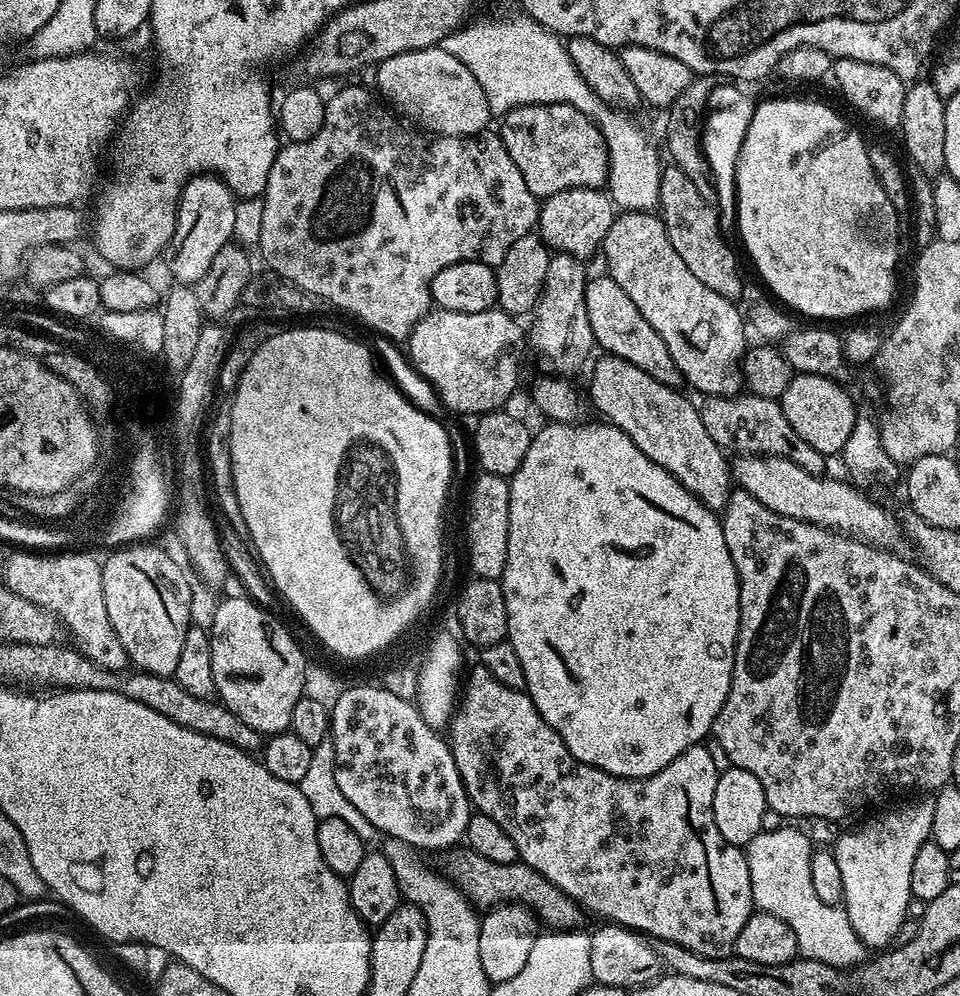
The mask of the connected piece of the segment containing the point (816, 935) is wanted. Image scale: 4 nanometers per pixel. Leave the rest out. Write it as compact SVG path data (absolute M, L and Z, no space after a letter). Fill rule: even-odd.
M794 826L776 828L768 840L764 839L751 840L746 846L753 905L790 926L796 935L796 951L803 959L817 960L841 970L865 963L866 949L858 934L854 934L848 913L843 907L824 904L822 898L814 894L808 873L814 845Z

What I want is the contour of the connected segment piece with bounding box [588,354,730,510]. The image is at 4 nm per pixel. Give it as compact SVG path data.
M611 354L601 357L596 365L591 365L592 381L588 384L593 404L604 415L601 417L622 429L642 454L666 469L707 508L723 510L730 495L730 464L727 459L724 461L725 449L710 438L699 407L692 405L683 391L662 386L662 382L650 378L646 370Z

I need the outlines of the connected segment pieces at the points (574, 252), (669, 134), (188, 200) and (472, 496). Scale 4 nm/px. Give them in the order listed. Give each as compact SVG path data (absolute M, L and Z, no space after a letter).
M571 188L547 197L540 204L536 230L549 249L588 260L603 245L614 220L614 205L607 191L598 188Z
M697 75L693 78L690 86L686 86L686 90L682 90L682 94L678 94L678 98L674 98L674 102L667 109L668 125L664 128L664 140L668 143L667 159L669 156L672 159L669 161L674 167L682 170L682 174L686 174L690 182L694 182L698 194L702 194L702 198L706 198L706 202L710 205L715 205L716 202L716 185L711 172L708 171L704 153L704 122L710 111L708 103L712 100L712 87L716 83L718 80L715 76Z
M193 178L180 191L180 206L176 210L176 229L168 256L168 272L180 286L195 286L210 270L210 262L222 246L233 239L234 210L238 200L228 185L219 178Z
M481 471L479 475L468 492L468 525L464 528L465 534L468 535L468 564L472 567L473 577L482 580L499 580L504 575L506 546L510 542L509 481L503 476L495 476L485 471Z

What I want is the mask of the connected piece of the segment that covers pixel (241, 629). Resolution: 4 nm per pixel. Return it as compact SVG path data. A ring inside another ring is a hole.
M247 595L232 596L229 600L220 600L214 614L214 624L210 631L212 645L212 665L214 666L214 686L219 703L225 706L246 726L258 730L261 734L279 734L291 729L290 716L294 714L294 706L298 706L304 695L304 675L310 663L304 657L296 640L275 620L271 611L256 604Z

